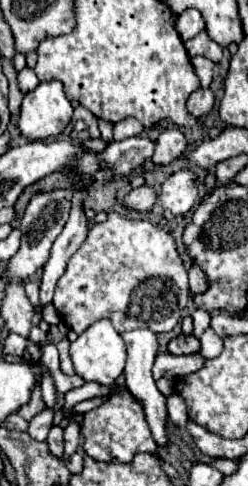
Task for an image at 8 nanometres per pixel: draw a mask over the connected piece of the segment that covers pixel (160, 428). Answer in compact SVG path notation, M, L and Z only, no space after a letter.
M132 329L122 333L122 339L126 343L128 349L128 361L126 361L126 387L128 391L142 403L144 415L146 415L146 423L150 427L152 439L156 441L158 447L166 447L168 445L168 411L166 411L166 395L162 395L154 383L152 377L152 363L158 351L158 341L156 341L156 333L152 333L150 329Z

